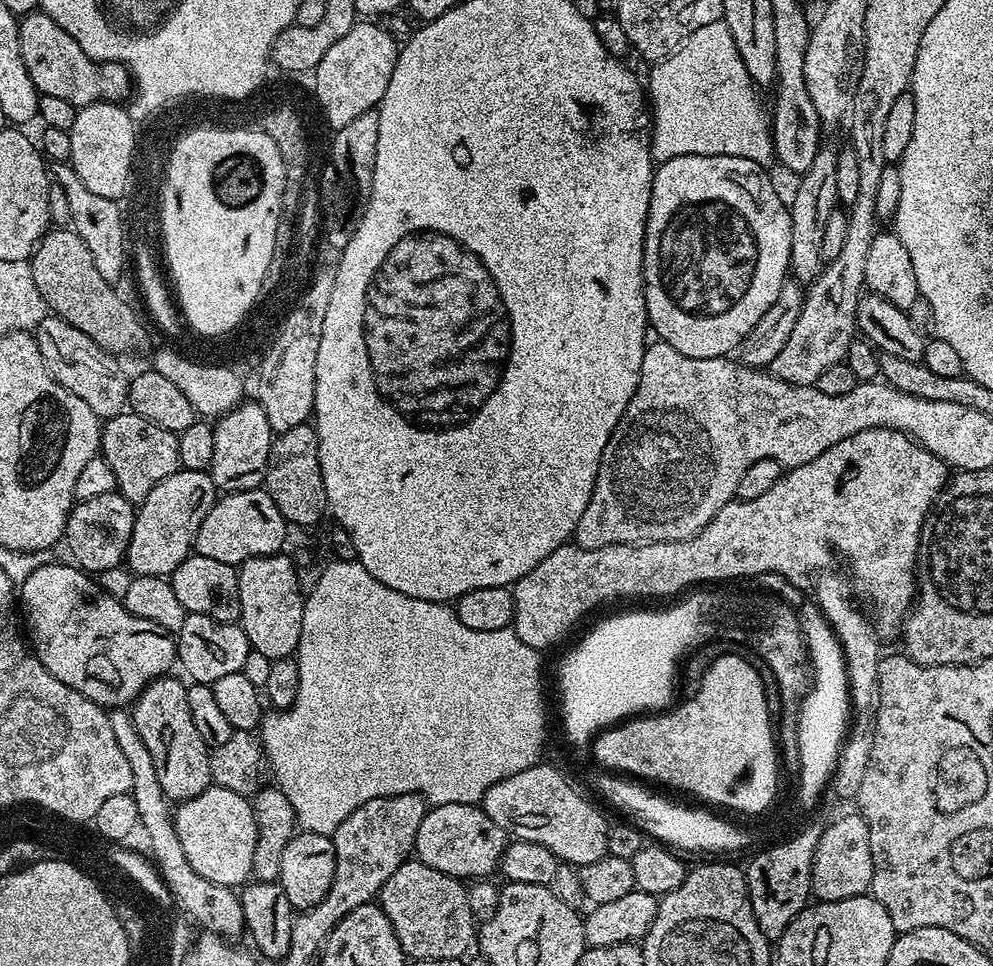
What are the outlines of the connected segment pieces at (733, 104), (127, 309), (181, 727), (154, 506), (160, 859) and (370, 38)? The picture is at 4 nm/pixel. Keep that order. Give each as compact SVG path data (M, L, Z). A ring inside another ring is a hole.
M717 22L702 26L697 32L690 34L676 51L665 60L653 63L651 68L652 73L649 74L648 80L646 76L646 96L650 101L650 147L653 161L673 160L675 156L741 156L747 160L759 161L761 159L760 148L769 147L770 144L770 116L768 112L764 113L760 109L760 104L756 101L757 89L753 85L750 74L746 74L746 66L740 55L736 53L734 38L724 23Z
M49 231L30 257L34 282L47 307L113 355L123 356L146 347L148 332L135 310L112 289L115 287L104 280L102 274L98 274L90 250L75 231L67 231Z
M171 675L161 676L160 679L149 681L145 686L144 691L137 696L130 708L130 715L134 726L138 730L138 738L142 738L142 742L146 744L146 750L150 752L150 759L154 762L154 770L158 770L158 786L162 786L165 796L172 802L183 802L194 798L198 794L202 794L212 784L212 775L210 774L210 758L208 757L210 749L206 746L206 742L202 742L202 737L198 735L198 729L194 727L194 718L190 718L190 702L186 702L187 687L182 683L179 684L176 680L171 680Z
M186 470L162 478L136 508L134 530L126 557L128 572L137 576L171 577L172 571L193 551L198 526L218 499L218 489L207 471Z
M186 850L172 852L172 854L170 852L168 854L150 854L150 860L156 871L160 873L161 880L168 885L173 901L179 906L181 904L189 912L187 915L193 921L196 919L201 924L199 926L201 929L225 938L236 938L232 936L245 931L239 895L227 884L215 884L210 882L210 878L202 878L202 874L198 874L198 870L194 870L194 866L190 866L190 862L186 858Z
M357 22L343 38L321 65L319 83L320 99L332 124L338 125L353 118L360 120L379 105L394 74L398 55L397 38L376 22Z

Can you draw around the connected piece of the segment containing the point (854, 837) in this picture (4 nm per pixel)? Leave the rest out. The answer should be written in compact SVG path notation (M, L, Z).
M840 814L821 831L812 863L812 896L820 902L838 902L865 895L872 887L874 862L870 854L870 830L859 814Z

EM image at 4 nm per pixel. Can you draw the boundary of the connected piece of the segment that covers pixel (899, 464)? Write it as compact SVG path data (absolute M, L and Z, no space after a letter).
M891 428L862 430L850 438L842 438L842 442L838 442L834 446L830 446L830 450L818 454L818 458L797 468L787 469L780 480L774 482L774 486L770 486L770 490L766 490L766 494L762 494L762 498L750 498L749 500L733 498L726 506L722 506L722 510L718 510L718 514L714 514L714 518L697 536L691 536L688 540L650 541L648 544L611 544L601 548L581 548L575 542L563 544L558 550L554 550L554 554L542 558L542 562L538 562L538 566L534 566L534 570L530 570L530 574L517 580L511 589L514 598L512 628L518 634L518 638L522 638L522 642L526 642L526 646L545 650L544 648L550 647L551 644L558 643L587 612L594 611L599 604L608 604L611 600L632 600L635 596L672 596L675 592L682 591L683 588L688 590L693 586L703 585L703 580L732 580L735 576L760 576L763 572L777 572L780 576L808 576L811 572L819 573L824 570L819 570L819 568L826 567L832 560L832 552L837 552L842 559L848 560L848 568L852 571L850 580L859 599L865 605L867 605L866 603L872 604L873 613L871 612L871 615L874 617L874 627L877 633L881 637L899 637L904 627L904 617L912 611L916 599L916 555L920 545L920 531L924 525L924 518L932 511L932 506L936 503L940 491L944 489L949 476L950 468L947 464L938 462L936 457L931 456L928 452L918 450L917 445L903 432L893 432Z

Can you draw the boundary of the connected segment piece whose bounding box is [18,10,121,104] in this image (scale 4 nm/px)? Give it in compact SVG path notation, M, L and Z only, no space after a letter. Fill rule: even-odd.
M42 10L28 13L19 21L18 46L22 54L22 62L26 66L26 74L30 74L30 82L34 82L40 96L57 96L66 98L66 102L108 102L113 99L116 87L120 84L121 69L112 62L93 62ZM76 80L80 85L76 88ZM80 99L80 100L79 100Z

